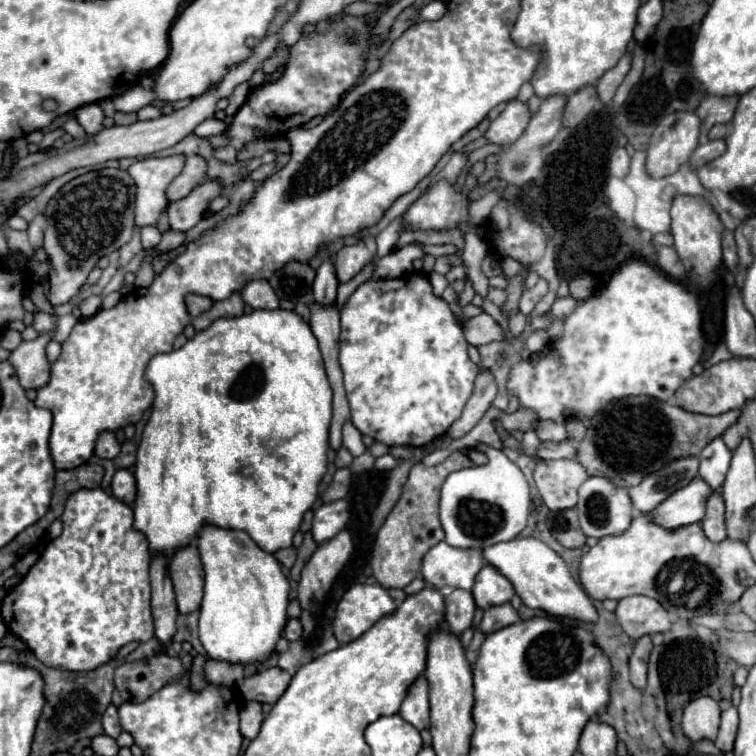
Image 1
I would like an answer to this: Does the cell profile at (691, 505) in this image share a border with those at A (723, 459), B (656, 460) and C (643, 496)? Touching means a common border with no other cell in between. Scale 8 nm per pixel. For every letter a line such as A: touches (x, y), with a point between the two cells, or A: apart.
A: touches (706, 483)
B: apart
C: touches (674, 492)

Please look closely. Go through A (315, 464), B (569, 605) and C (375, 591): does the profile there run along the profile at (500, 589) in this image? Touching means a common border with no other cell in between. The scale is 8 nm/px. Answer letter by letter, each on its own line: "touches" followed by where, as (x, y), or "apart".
A: apart
B: touches (503, 576)
C: apart

